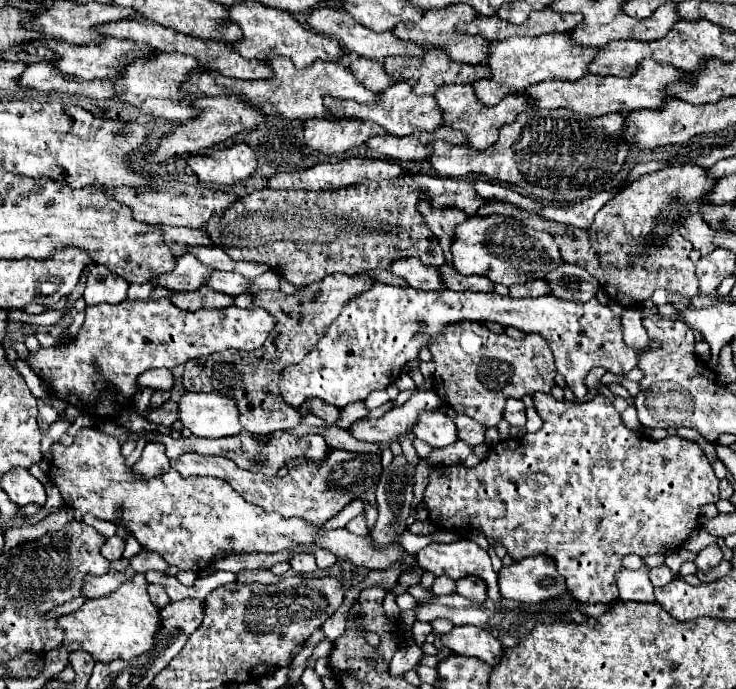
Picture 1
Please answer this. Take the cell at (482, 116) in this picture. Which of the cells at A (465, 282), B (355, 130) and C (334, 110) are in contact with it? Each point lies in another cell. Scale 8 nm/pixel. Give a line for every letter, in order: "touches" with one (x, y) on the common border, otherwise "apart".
A: apart
B: apart
C: touches (440, 108)

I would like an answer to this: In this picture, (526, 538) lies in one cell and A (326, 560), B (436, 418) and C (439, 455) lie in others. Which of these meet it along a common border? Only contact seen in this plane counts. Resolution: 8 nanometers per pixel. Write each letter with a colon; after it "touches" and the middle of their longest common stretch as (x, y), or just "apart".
A: apart
B: apart
C: touches (448, 466)

